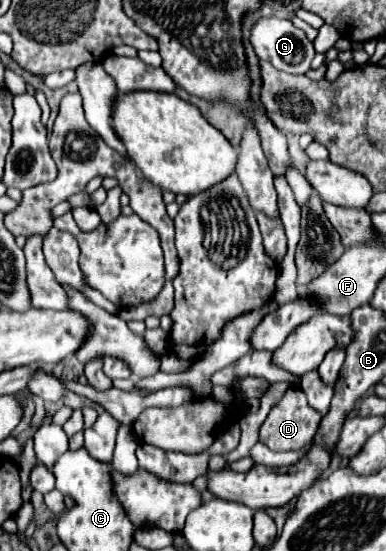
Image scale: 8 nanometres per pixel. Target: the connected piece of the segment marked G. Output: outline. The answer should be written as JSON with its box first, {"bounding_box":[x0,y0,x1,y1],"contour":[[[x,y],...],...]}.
{"bounding_box":[251,19,315,75],"contour":[[[259,19],[253,27],[251,43],[259,59],[291,75],[307,73],[315,57],[313,43],[305,31],[297,29],[289,19]]]}

